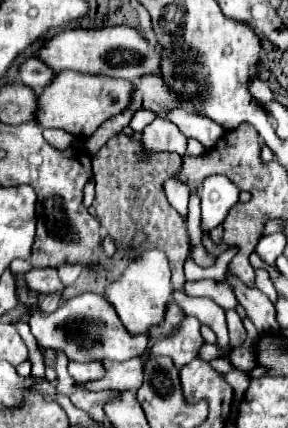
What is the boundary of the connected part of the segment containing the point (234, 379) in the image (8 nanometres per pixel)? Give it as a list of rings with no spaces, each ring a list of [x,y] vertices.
[[[230,371],[228,375],[226,375],[226,381],[234,387],[234,391],[236,391],[236,397],[238,397],[238,401],[244,397],[244,391],[248,389],[248,383],[250,383],[250,375],[248,375],[248,371],[244,373],[244,371]]]

